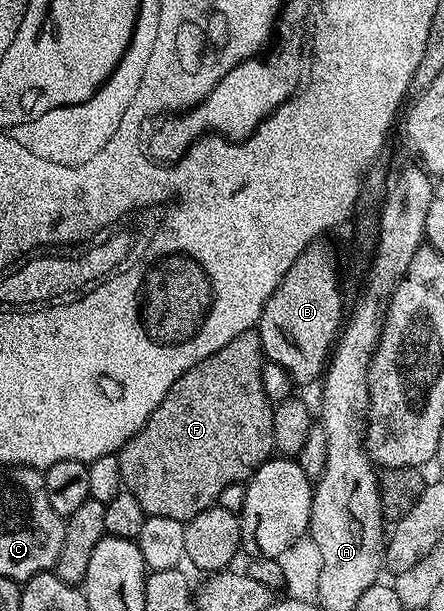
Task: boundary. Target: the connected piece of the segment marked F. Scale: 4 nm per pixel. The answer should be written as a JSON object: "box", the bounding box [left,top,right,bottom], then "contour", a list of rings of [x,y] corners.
{"box":[116,329,275,524],"contour":[[[254,329],[239,333],[239,337],[235,337],[235,341],[227,341],[227,345],[223,345],[223,349],[211,353],[211,357],[207,357],[203,361],[196,363],[191,369],[187,369],[187,373],[183,373],[183,377],[179,377],[175,381],[175,385],[171,385],[171,389],[167,389],[167,397],[163,397],[163,401],[159,401],[159,405],[151,413],[151,417],[147,417],[147,421],[143,426],[121,446],[120,451],[116,452],[124,490],[132,493],[135,501],[139,501],[139,505],[143,505],[146,516],[169,517],[186,524],[191,517],[195,517],[195,513],[214,506],[219,493],[223,493],[223,489],[227,489],[227,485],[245,483],[271,458],[275,451],[272,441],[274,404],[264,395],[263,383],[260,381],[262,364],[263,352],[260,330]]]}

